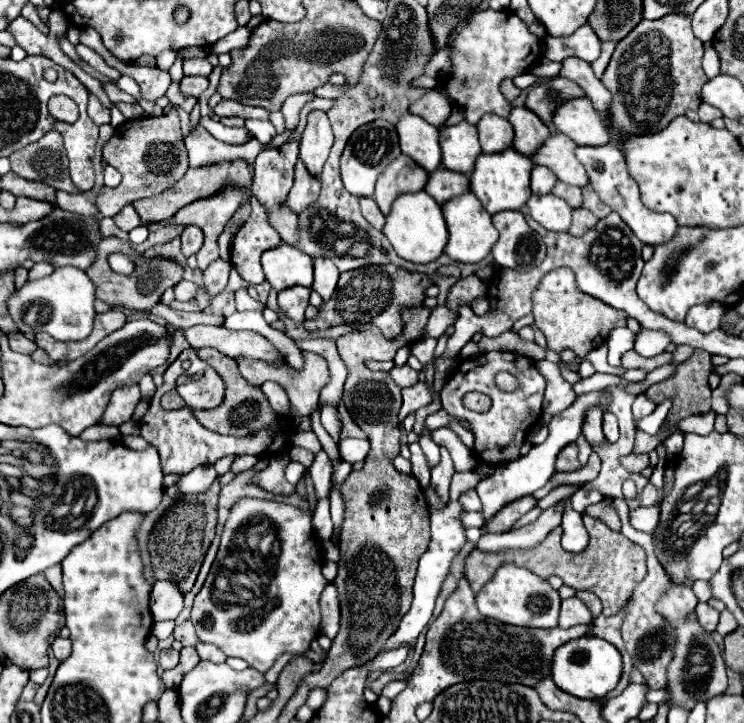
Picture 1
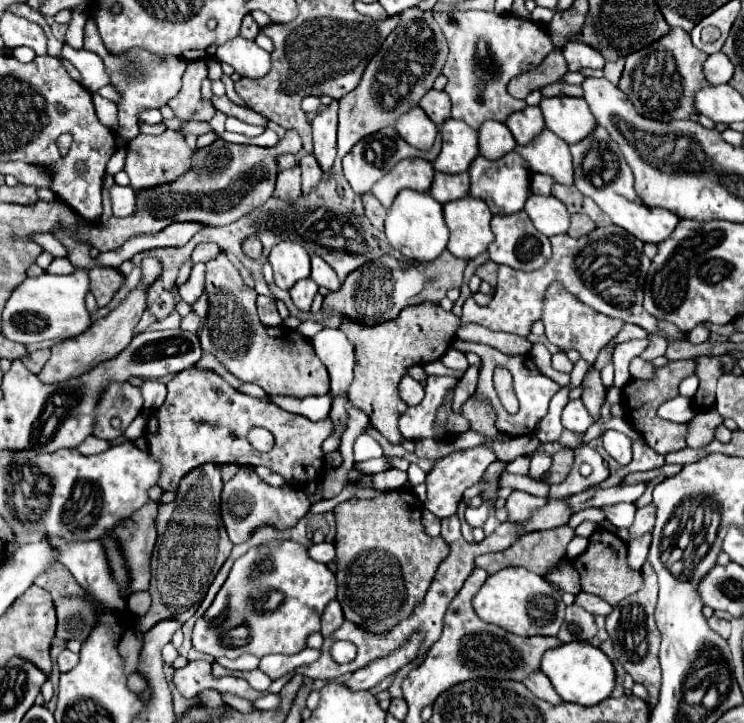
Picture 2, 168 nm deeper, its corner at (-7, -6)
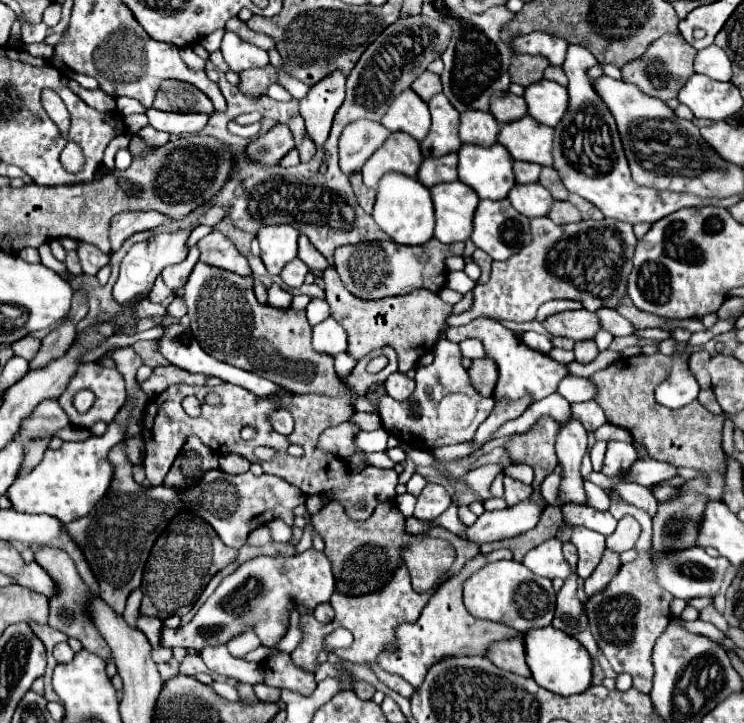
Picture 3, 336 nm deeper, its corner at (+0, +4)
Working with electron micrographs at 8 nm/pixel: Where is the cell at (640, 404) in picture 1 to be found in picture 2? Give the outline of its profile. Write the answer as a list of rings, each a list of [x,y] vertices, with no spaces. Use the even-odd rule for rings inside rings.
[[[677,395],[671,401],[665,401],[657,409],[657,415],[661,419],[673,421],[673,423],[687,423],[687,421],[691,421],[695,417],[695,407],[693,407],[693,403],[691,403],[689,397]]]

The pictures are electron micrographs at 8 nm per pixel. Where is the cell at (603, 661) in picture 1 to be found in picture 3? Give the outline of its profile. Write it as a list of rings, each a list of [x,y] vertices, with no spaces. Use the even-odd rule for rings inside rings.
[[[554,627],[530,629],[524,633],[524,647],[526,647],[526,663],[532,671],[532,679],[536,679],[540,687],[556,695],[568,697],[568,695],[584,693],[592,685],[592,657],[584,649],[584,645],[574,637]]]

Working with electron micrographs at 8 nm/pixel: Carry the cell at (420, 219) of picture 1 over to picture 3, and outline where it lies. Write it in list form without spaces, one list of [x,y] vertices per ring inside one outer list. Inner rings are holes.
[[[388,173],[388,177],[380,181],[372,217],[380,225],[380,229],[400,245],[424,245],[434,237],[436,219],[430,191],[420,185],[418,179],[400,177],[400,173]]]

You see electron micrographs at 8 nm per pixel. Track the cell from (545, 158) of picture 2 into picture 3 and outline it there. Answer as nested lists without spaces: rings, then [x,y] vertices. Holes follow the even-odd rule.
[[[530,115],[516,123],[506,123],[500,129],[498,143],[504,145],[516,161],[552,165],[554,129],[538,123]]]

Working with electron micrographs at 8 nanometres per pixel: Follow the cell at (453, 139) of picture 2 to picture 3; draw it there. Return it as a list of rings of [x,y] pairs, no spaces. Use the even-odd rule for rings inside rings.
[[[438,93],[428,103],[432,113],[432,127],[428,137],[420,143],[424,157],[442,157],[448,153],[456,153],[462,145],[458,137],[458,125],[460,125],[460,113],[452,107],[452,103]]]

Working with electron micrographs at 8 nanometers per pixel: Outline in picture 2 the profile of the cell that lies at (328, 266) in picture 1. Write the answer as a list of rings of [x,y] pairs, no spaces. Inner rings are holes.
[[[315,255],[311,257],[311,279],[319,287],[325,287],[327,291],[337,291],[341,287],[341,281],[335,275],[335,271],[321,257],[315,257]]]

